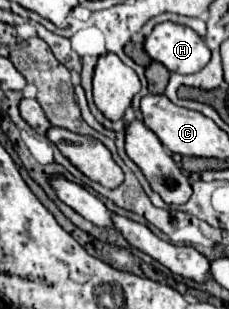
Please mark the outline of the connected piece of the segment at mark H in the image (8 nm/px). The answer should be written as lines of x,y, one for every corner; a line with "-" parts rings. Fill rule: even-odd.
172,22
156,24
144,40
144,50
152,60
178,74
194,74
210,60
204,40
194,30

